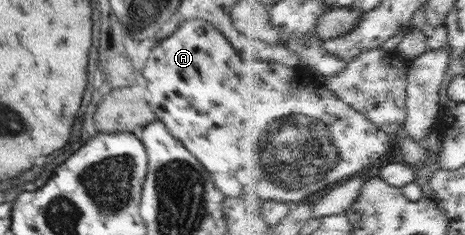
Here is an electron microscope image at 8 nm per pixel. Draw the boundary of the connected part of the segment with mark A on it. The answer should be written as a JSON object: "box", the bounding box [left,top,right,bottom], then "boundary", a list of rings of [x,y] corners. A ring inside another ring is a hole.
{"box":[143,19,394,208],"boundary":[[[187,19],[173,32],[171,36],[163,39],[161,45],[157,45],[151,55],[146,60],[146,66],[143,68],[143,81],[147,79],[147,87],[153,97],[151,98],[151,109],[155,111],[157,119],[165,123],[169,133],[179,139],[207,169],[215,187],[221,191],[221,194],[228,200],[232,207],[257,208],[263,201],[275,199],[288,202],[290,204],[301,203],[309,195],[325,187],[329,187],[335,181],[349,181],[353,176],[357,176],[368,165],[377,163],[383,159],[393,146],[394,137],[384,129],[381,129],[368,115],[361,113],[352,104],[347,103],[343,98],[334,93],[326,84],[319,85],[316,78],[316,72],[313,69],[301,69],[296,63],[287,64],[279,61],[265,61],[260,59],[243,59],[238,51],[229,43],[229,40],[211,23],[206,20]]]}

